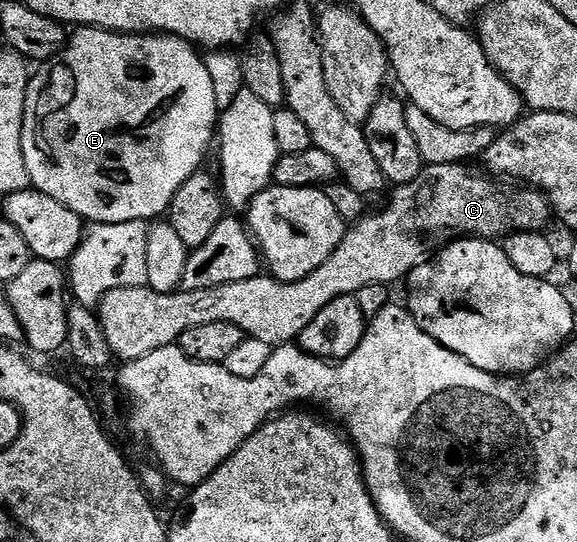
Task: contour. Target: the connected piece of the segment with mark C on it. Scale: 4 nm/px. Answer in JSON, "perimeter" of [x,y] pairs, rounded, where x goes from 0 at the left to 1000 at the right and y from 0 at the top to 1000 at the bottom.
{"perimeter":[[[780,301],[778,304],[740,304],[733,317],[707,338],[693,338],[676,354],[678,369],[666,389],[652,397],[631,395],[596,432],[591,452],[536,511],[513,522],[490,522],[470,513],[468,506],[452,504],[432,518],[404,518],[397,526],[357,530],[340,537],[307,535],[288,544],[272,541],[258,528],[218,530],[196,533],[185,541],[168,568],[175,600],[182,607],[182,622],[189,629],[194,657],[206,666],[225,666],[237,659],[253,659],[270,644],[302,640],[310,631],[321,607],[334,607],[341,600],[369,600],[371,596],[402,596],[418,607],[430,625],[459,629],[459,637],[480,642],[492,633],[511,633],[522,607],[570,563],[570,555],[584,555],[584,548],[617,544],[633,526],[685,526],[685,520],[704,517],[718,493],[728,493],[749,476],[763,459],[790,441],[847,441],[870,443],[891,426],[941,426],[946,411],[958,404],[958,391],[946,360],[929,352],[925,345],[894,341],[886,334],[867,334],[835,314],[821,315],[821,306],[809,301]]]}

